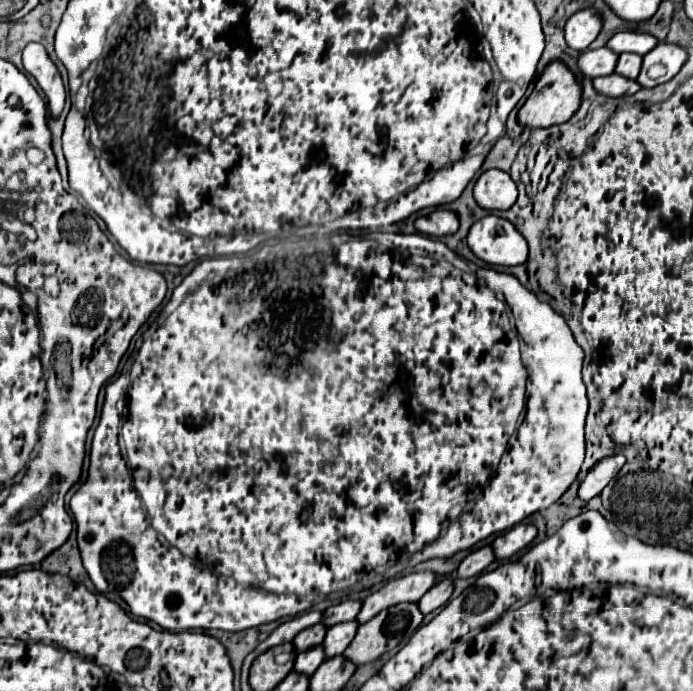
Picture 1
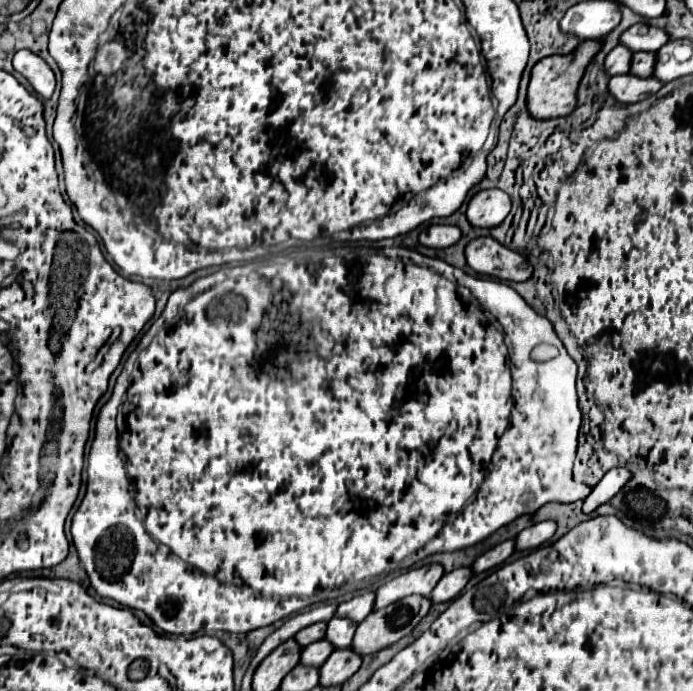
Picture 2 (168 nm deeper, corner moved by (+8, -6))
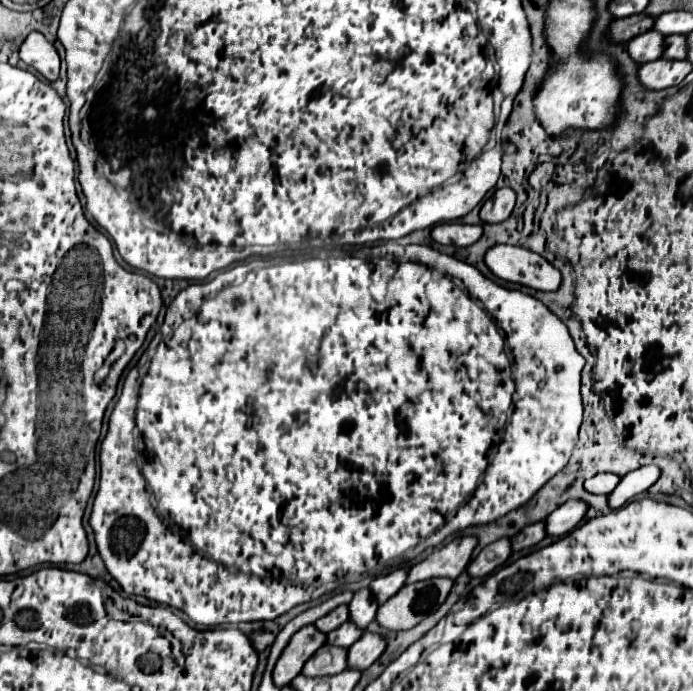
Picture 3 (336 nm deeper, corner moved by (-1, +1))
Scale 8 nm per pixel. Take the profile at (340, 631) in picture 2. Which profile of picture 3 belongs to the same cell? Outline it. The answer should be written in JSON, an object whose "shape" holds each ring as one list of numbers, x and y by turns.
{"shape":[[362,589,362,591,356,591,356,593,354,593,354,599,350,601,348,609,350,609,350,621,352,621,358,629,364,631,364,629,368,627,368,623,374,621,378,603,376,603,376,599,370,595,370,589]]}

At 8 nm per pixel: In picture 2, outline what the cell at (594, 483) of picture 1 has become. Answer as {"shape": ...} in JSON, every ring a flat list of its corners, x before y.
{"shape":[[613,468,609,470,603,480,593,488,593,492,585,498,585,504,583,504,583,512,585,514,591,514,593,510,597,510,599,506,611,502,613,496,617,496,625,486,627,482,633,478,633,474,627,470,627,468]]}

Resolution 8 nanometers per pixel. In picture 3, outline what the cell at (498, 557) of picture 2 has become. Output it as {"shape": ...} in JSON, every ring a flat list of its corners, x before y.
{"shape":[[544,521,528,525,518,535,514,535,510,539,512,541,512,551,522,551,522,549,528,549,528,547,534,547,544,537,546,537,546,533,544,533]]}

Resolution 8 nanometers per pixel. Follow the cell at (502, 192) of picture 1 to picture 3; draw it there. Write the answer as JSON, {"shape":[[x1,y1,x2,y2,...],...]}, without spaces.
{"shape":[[510,187,496,189,494,195,484,201,484,205,480,209,480,219,484,223,502,223,510,217,514,203,516,203,514,189,510,189]]}

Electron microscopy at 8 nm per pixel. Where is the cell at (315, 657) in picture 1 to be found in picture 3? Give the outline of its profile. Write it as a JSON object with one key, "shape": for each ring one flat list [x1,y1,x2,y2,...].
{"shape":[[346,621,344,625,340,625,338,629,334,629,334,631,330,631,330,633,326,635,326,645,350,647,350,645,360,637,360,635,362,635,362,631,360,631,354,623]]}

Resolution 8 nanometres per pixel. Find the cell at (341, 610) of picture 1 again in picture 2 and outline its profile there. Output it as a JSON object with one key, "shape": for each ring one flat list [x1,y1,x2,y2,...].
{"shape":[[375,592,359,594,359,596,339,604,335,616,343,616,343,618,351,618,355,622,361,622,361,620,365,620,367,614,373,612,373,604,375,604]]}

